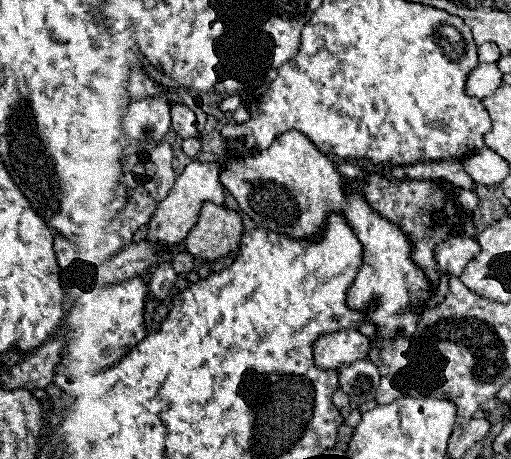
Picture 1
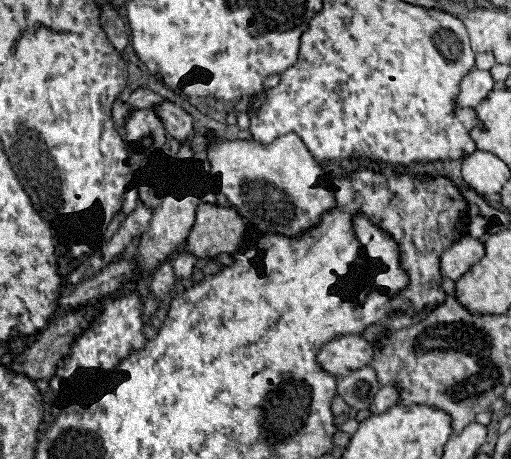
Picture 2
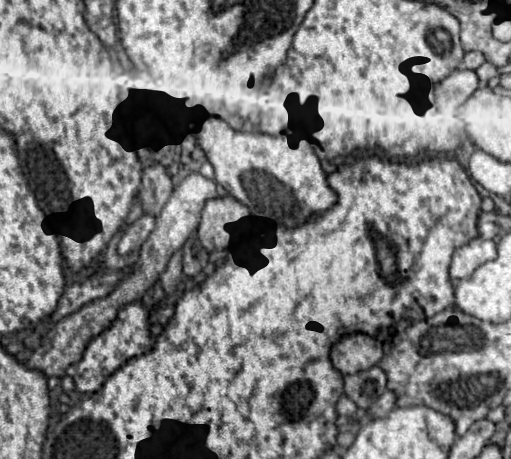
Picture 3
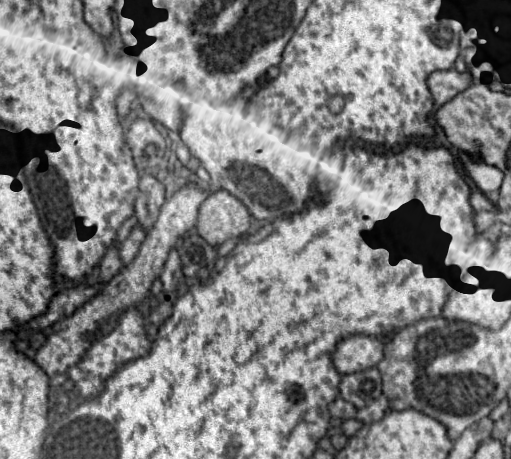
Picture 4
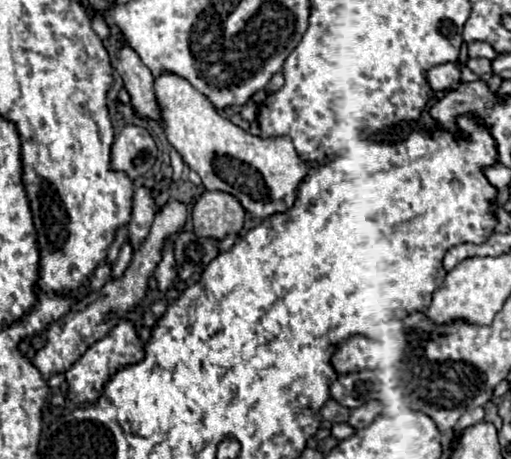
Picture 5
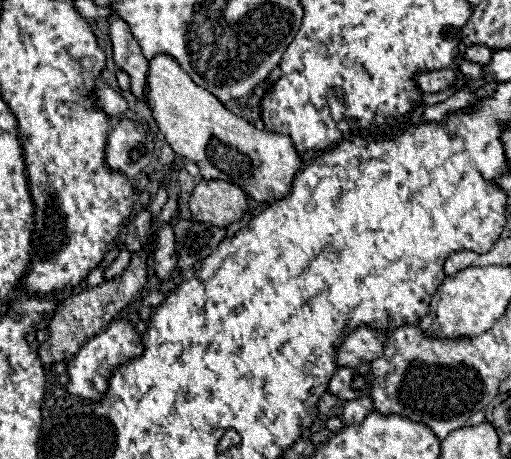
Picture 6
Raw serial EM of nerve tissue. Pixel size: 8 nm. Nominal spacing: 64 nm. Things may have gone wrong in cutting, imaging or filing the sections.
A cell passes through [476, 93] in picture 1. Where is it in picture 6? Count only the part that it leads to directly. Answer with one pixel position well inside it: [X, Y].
[441, 80]

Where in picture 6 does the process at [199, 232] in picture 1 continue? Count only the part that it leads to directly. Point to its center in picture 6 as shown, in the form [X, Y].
[219, 202]

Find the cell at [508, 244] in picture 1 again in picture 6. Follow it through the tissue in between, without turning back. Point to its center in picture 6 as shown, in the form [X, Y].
[467, 304]

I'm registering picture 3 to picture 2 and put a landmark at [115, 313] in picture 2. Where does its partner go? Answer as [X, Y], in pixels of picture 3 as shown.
[123, 313]

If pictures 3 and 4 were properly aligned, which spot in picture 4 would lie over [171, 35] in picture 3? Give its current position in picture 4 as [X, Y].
[173, 32]

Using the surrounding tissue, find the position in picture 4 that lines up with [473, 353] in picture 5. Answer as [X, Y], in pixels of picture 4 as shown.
[480, 362]

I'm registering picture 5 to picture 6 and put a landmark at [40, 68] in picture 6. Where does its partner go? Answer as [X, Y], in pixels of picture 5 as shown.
[41, 74]

